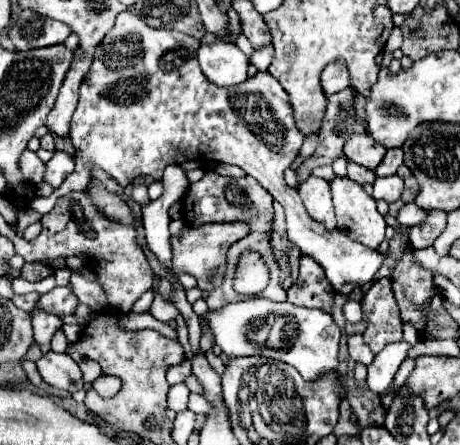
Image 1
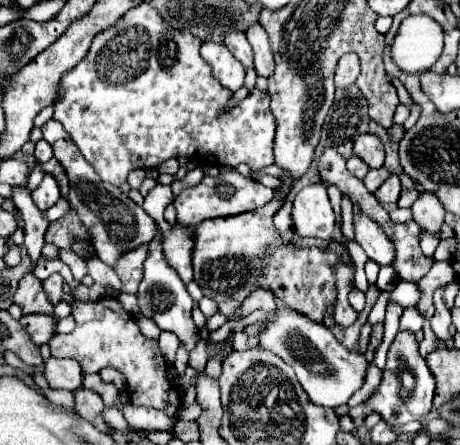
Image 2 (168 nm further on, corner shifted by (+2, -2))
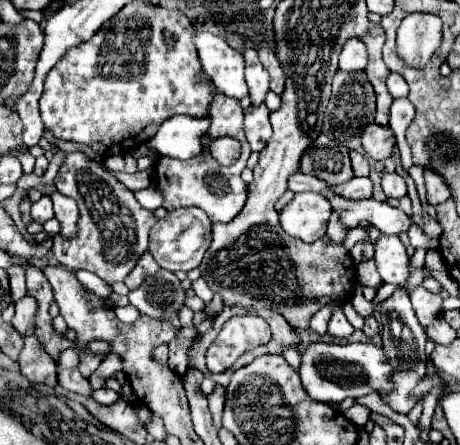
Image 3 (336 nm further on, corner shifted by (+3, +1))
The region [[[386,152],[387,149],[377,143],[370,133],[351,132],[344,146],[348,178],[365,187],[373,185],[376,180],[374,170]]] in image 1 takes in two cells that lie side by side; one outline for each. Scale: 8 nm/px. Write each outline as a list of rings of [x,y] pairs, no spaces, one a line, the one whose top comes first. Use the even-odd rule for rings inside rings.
[[[350,133],[350,138],[344,146],[344,156],[368,170],[375,170],[385,157],[385,149],[381,144],[372,138],[370,133]]]
[[[348,159],[347,173],[350,180],[355,181],[356,184],[364,185],[365,187],[370,187],[375,183],[376,180],[373,170],[368,170],[368,168],[365,168],[360,164]]]

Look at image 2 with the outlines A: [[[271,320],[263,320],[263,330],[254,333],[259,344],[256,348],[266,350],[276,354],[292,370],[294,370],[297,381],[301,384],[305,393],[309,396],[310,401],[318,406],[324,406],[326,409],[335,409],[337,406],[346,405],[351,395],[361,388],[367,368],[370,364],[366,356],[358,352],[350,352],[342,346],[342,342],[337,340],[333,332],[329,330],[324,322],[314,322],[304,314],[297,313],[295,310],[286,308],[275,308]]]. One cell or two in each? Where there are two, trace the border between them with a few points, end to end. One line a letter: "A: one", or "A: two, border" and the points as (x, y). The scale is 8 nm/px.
A: one

